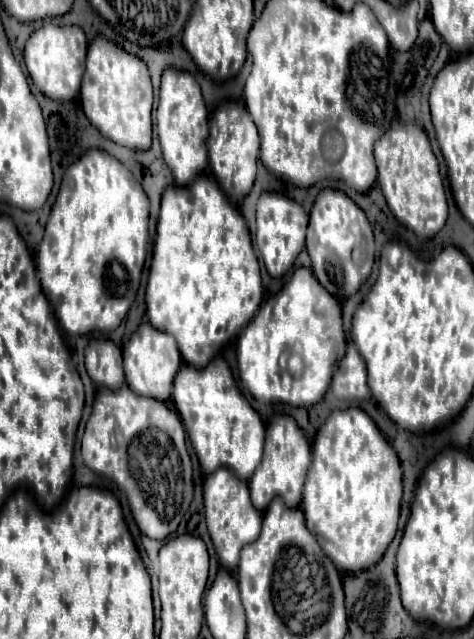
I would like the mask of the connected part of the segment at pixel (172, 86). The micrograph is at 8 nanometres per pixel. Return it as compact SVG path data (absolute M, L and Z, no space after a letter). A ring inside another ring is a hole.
M165 70L161 78L159 108L157 108L157 132L163 150L163 160L171 168L175 184L185 188L207 168L207 134L209 112L201 96L201 88L187 72Z

